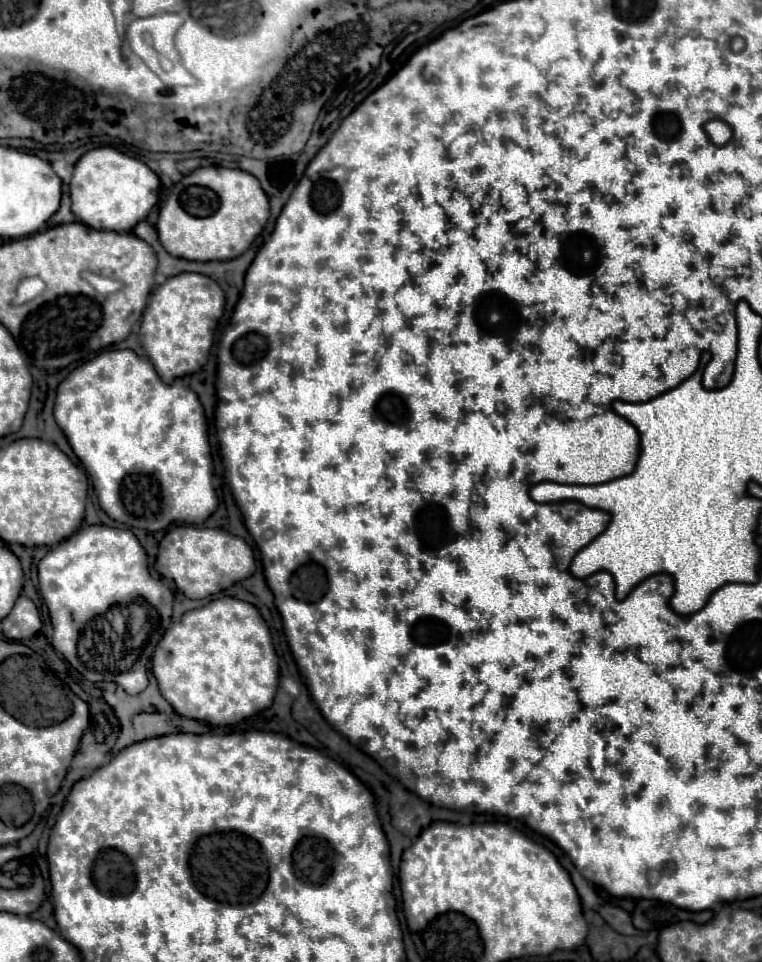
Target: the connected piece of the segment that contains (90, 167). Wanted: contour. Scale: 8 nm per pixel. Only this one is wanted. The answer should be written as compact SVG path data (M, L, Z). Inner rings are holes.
M110 146L94 148L86 152L74 166L74 176L69 183L72 212L82 224L90 228L130 232L158 202L158 188L160 178L144 162Z

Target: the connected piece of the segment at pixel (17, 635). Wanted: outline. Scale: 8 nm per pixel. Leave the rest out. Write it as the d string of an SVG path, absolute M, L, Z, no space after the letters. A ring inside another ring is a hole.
M20 596L18 602L14 604L12 612L2 620L2 632L8 640L32 638L40 630L40 626L42 626L42 622L40 622L38 608L26 596Z

